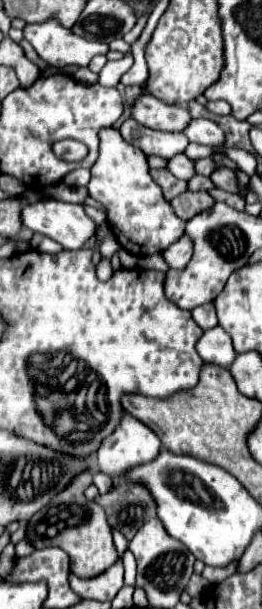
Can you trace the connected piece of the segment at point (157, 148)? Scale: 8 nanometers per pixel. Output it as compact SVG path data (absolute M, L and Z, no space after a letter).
M126 119L120 125L122 137L142 149L146 155L158 155L158 157L174 157L178 153L184 153L188 147L188 139L182 133L168 133L168 131L154 131L150 127L144 127L136 123L134 119Z

